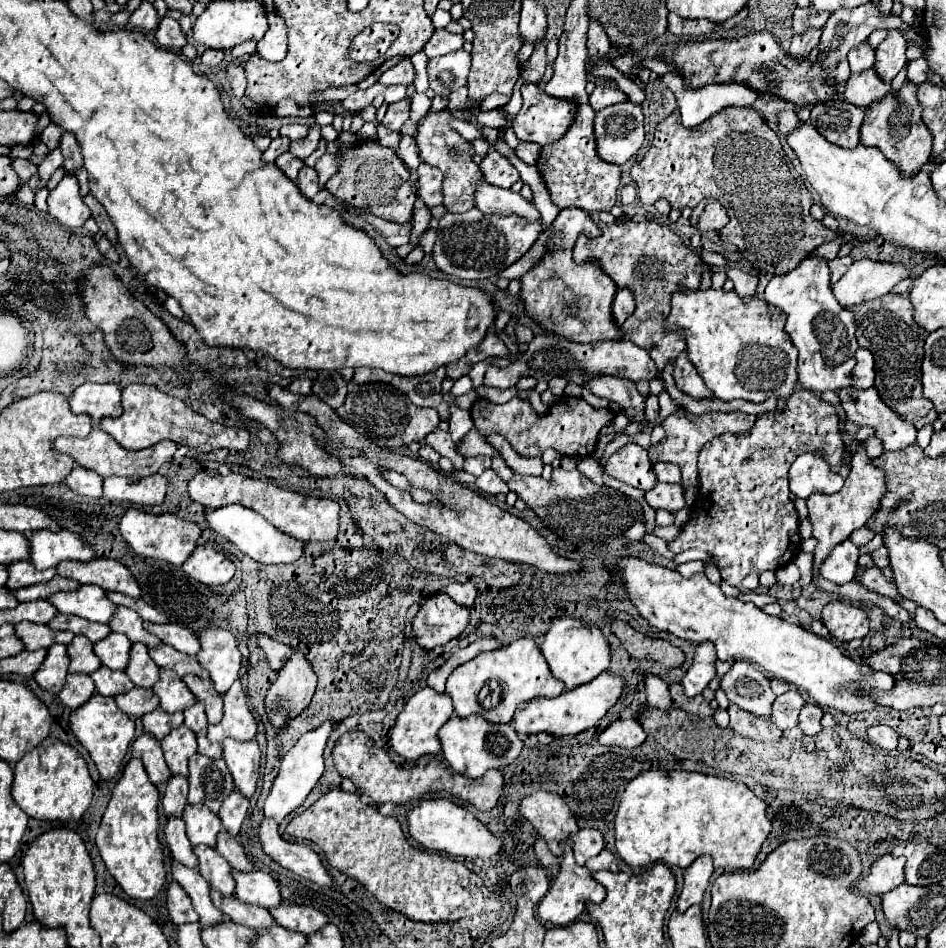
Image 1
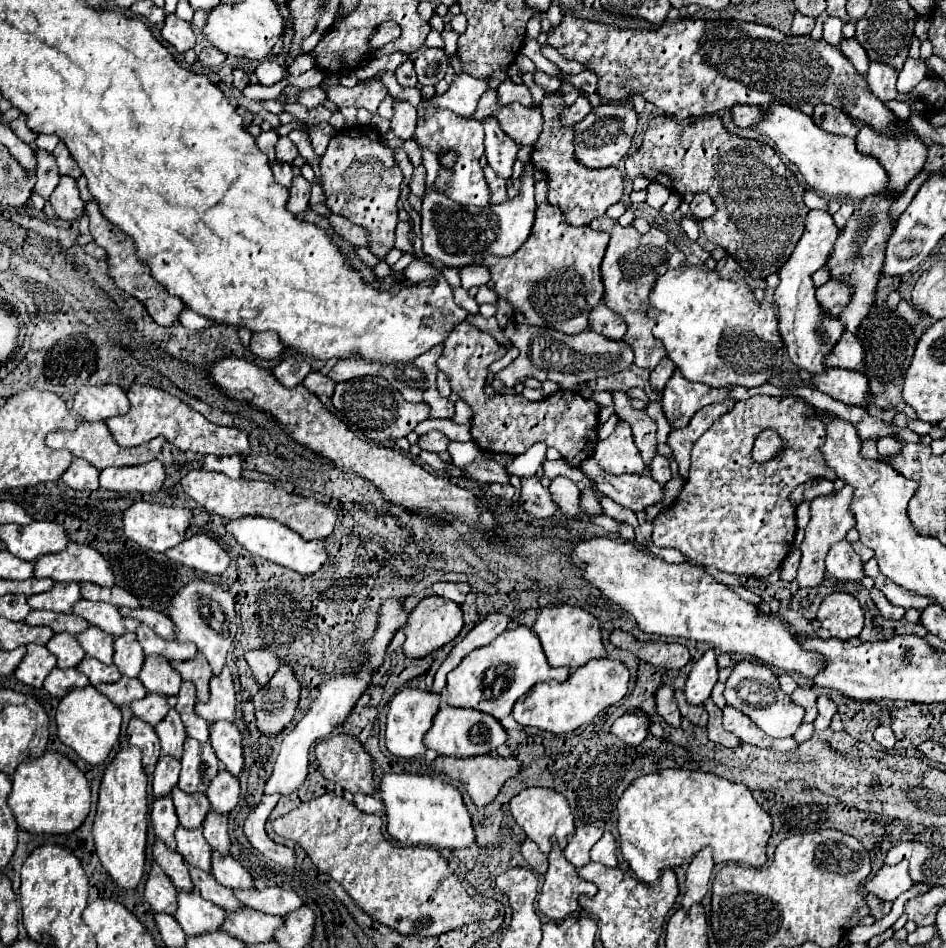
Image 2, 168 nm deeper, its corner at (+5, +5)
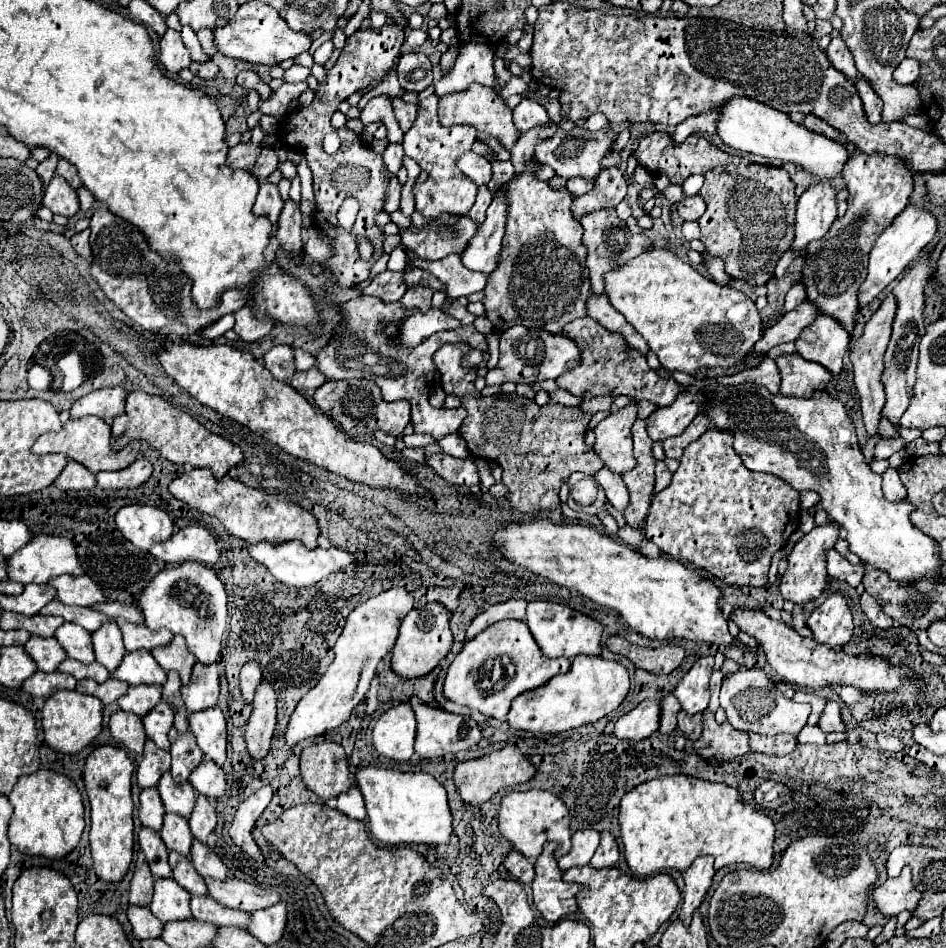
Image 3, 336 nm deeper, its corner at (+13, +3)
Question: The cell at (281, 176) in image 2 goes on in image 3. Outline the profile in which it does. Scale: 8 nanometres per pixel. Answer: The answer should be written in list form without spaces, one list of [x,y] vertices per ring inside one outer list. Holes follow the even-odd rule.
[[[262,182],[258,198],[256,198],[256,204],[254,204],[254,214],[256,216],[266,216],[272,222],[272,226],[276,226],[280,210],[282,210],[282,204],[284,202],[280,200],[278,186],[274,186],[270,182]]]

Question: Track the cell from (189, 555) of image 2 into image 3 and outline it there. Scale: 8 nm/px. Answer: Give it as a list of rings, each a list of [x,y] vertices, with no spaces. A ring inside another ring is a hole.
[[[192,524],[176,530],[170,540],[150,548],[150,554],[158,560],[180,564],[184,560],[196,560],[200,564],[212,566],[220,558],[216,538],[208,528]]]

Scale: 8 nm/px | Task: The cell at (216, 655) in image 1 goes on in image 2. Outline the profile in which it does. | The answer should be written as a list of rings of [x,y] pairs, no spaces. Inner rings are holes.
[[[192,580],[172,598],[172,608],[168,616],[176,624],[178,642],[194,642],[198,652],[202,652],[206,660],[210,662],[212,674],[220,674],[226,664],[226,654],[236,634],[234,598],[226,590],[214,586],[212,582]]]

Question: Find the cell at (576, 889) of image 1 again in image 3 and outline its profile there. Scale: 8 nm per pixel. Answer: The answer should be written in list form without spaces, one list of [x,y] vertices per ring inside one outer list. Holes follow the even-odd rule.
[[[544,850],[536,864],[536,878],[532,882],[532,894],[534,894],[534,906],[542,912],[544,920],[558,922],[562,918],[572,916],[576,906],[576,892],[582,890],[580,884],[568,884],[562,882],[562,870],[556,864],[556,858],[550,850]]]

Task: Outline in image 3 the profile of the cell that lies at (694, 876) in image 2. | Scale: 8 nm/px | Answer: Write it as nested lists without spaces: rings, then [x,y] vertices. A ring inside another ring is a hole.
[[[698,856],[692,866],[684,872],[684,900],[682,900],[682,910],[680,910],[680,920],[682,924],[690,924],[692,912],[702,904],[706,898],[710,886],[712,886],[712,876],[714,876],[714,858],[712,856]]]

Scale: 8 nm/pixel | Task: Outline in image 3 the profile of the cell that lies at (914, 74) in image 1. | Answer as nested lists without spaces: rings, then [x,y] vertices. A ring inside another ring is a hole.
[[[904,58],[900,66],[896,66],[894,70],[894,80],[898,84],[912,84],[918,78],[918,72],[920,72],[920,64],[912,58]]]

